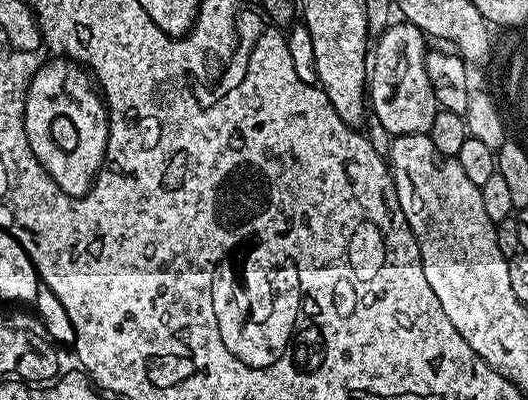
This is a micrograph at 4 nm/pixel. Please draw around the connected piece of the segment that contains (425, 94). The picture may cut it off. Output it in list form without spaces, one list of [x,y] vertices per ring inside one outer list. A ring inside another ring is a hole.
[[[408,22],[393,24],[381,37],[376,37],[375,47],[371,52],[371,67],[367,72],[367,104],[371,114],[379,118],[392,137],[395,136],[423,136],[431,130],[431,122],[435,122],[435,114],[439,110],[437,99],[431,90],[431,82],[427,78],[425,53],[427,51],[427,37],[424,32]]]

